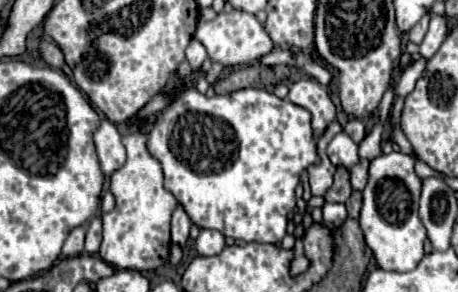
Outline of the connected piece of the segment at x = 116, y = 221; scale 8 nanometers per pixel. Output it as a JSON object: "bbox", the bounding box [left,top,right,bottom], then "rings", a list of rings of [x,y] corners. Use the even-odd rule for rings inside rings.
{"bbox":[100,132,176,272],"rings":[[[140,132],[122,136],[128,152],[126,164],[110,176],[110,190],[116,196],[116,208],[102,216],[104,240],[100,256],[114,268],[150,272],[168,262],[170,254],[170,218],[176,208],[176,198],[164,188],[160,162],[148,152],[148,138]]]}

